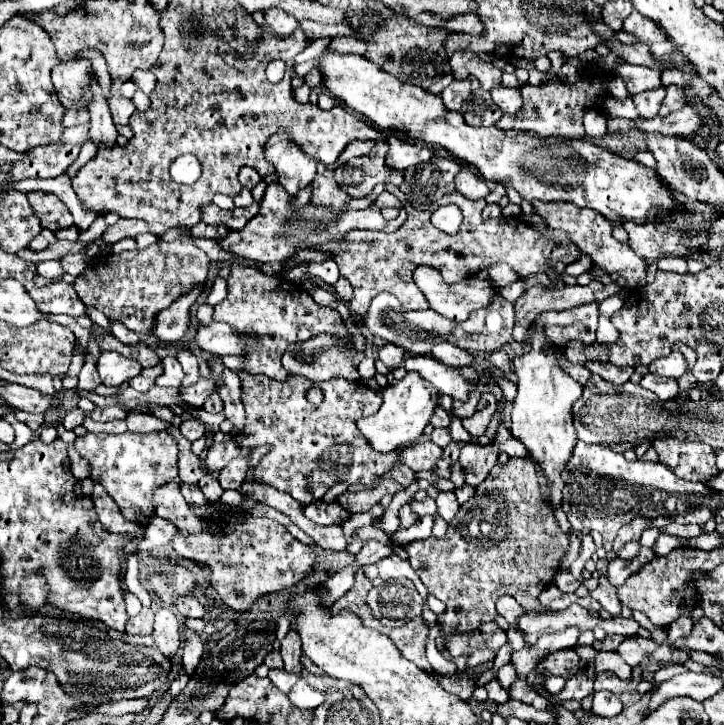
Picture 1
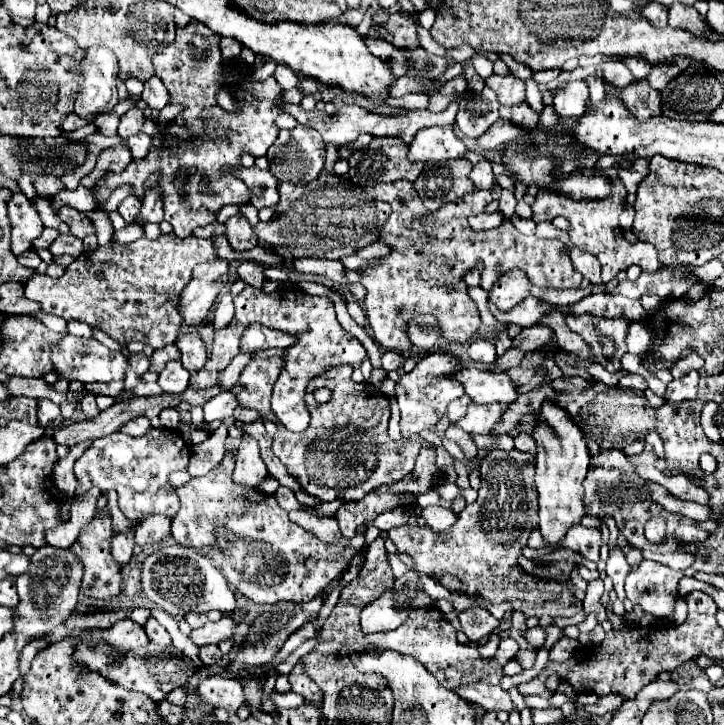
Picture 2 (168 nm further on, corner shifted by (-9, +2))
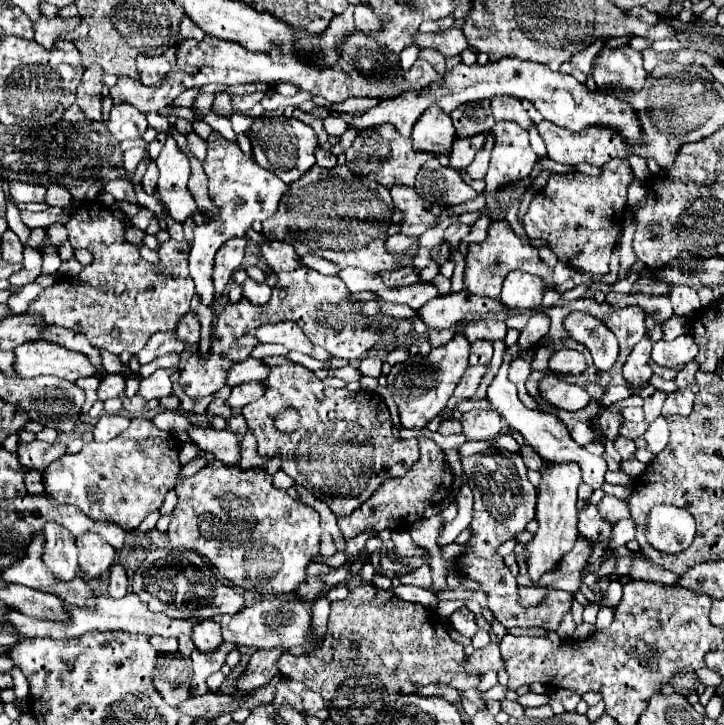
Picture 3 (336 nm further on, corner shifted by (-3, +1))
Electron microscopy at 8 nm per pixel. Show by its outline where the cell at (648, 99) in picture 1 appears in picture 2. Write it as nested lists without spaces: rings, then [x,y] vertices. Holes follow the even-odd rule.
[[[671,64],[671,66],[655,66],[655,68],[651,70],[651,74],[647,76],[649,84],[651,84],[655,90],[663,92],[663,90],[667,88],[667,84],[669,84],[673,78],[677,78],[677,76],[671,76],[675,68],[679,68],[679,66],[675,66],[675,64]]]

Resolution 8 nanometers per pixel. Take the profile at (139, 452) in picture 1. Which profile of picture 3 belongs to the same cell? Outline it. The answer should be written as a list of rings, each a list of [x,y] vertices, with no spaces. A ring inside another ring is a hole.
[[[133,419],[131,425],[115,439],[111,439],[107,443],[91,441],[79,453],[75,453],[75,455],[65,453],[57,461],[53,461],[45,469],[43,483],[45,483],[45,491],[55,501],[71,503],[95,521],[113,521],[129,531],[129,529],[135,529],[149,513],[153,513],[161,507],[165,493],[175,487],[175,479],[177,479],[179,471],[181,471],[181,463],[179,463],[177,439],[167,431],[157,429],[155,425],[149,431],[147,419]]]

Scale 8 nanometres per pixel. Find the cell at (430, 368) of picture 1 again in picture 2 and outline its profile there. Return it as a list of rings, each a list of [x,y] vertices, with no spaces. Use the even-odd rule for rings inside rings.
[[[463,368],[453,378],[465,386],[465,394],[471,396],[475,404],[511,404],[517,400],[519,384],[511,380],[507,372],[491,374],[477,368]]]

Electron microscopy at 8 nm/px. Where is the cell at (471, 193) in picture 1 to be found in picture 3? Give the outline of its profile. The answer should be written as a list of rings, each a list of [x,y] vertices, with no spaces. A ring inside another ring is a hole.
[[[489,137],[487,139],[487,145],[477,153],[475,161],[465,169],[465,173],[471,177],[471,179],[485,179],[485,173],[487,173],[487,165],[489,165],[489,155],[491,155],[491,149],[493,149],[493,139]]]

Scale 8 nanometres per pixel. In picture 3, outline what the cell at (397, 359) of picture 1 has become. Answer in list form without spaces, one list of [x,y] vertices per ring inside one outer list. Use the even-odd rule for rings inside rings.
[[[377,355],[365,357],[365,359],[361,361],[361,365],[359,365],[361,373],[363,373],[363,375],[369,375],[369,377],[379,377],[379,375],[381,375],[381,367],[383,367],[383,361],[381,361],[381,357],[377,357]]]

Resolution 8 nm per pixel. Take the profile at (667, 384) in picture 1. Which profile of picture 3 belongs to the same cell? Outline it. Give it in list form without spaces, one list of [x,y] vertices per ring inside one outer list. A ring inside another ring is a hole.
[[[625,407],[625,409],[621,409],[621,413],[623,413],[625,421],[633,421],[633,423],[641,423],[645,417],[643,407]]]

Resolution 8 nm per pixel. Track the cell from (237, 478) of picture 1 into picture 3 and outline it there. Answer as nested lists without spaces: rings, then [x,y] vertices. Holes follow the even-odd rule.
[[[245,435],[241,439],[241,457],[239,457],[239,467],[241,469],[251,469],[251,467],[259,467],[265,465],[265,459],[261,459],[261,455],[257,455],[257,441],[253,439],[253,435]]]

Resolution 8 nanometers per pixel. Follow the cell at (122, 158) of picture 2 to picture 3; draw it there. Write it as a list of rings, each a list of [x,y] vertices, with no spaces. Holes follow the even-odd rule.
[[[115,179],[115,181],[107,181],[101,187],[103,193],[113,195],[117,201],[135,201],[133,199],[133,185],[127,179]],[[131,197],[131,199],[129,199]]]

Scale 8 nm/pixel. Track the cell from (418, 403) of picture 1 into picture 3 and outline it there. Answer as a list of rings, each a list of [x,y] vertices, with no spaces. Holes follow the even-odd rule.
[[[459,333],[447,345],[431,349],[431,353],[425,359],[415,357],[395,365],[387,375],[387,389],[395,389],[393,399],[399,409],[401,427],[405,429],[425,427],[437,413],[441,413],[447,407],[447,401],[451,399],[467,367],[469,367],[469,341]]]

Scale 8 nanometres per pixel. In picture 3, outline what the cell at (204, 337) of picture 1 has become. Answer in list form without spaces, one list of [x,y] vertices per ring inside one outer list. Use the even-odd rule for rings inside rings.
[[[279,321],[279,323],[273,323],[273,325],[261,325],[257,329],[257,339],[261,343],[285,345],[291,351],[299,351],[299,353],[311,355],[311,357],[321,359],[321,361],[331,357],[331,355],[325,355],[325,351],[321,351],[321,347],[315,347],[305,337],[305,333],[297,327],[297,323],[293,323],[293,321]]]

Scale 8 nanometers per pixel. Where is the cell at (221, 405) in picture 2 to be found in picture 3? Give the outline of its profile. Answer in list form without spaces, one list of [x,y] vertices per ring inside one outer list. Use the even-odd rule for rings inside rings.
[[[251,381],[251,383],[243,383],[231,389],[231,397],[227,399],[227,403],[231,405],[231,409],[241,409],[253,401],[257,401],[261,397],[261,381]]]

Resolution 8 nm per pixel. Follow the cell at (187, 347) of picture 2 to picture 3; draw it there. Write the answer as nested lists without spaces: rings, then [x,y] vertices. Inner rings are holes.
[[[193,313],[185,315],[185,319],[181,319],[179,327],[177,327],[177,339],[181,339],[185,345],[195,347],[199,345],[199,321]]]

